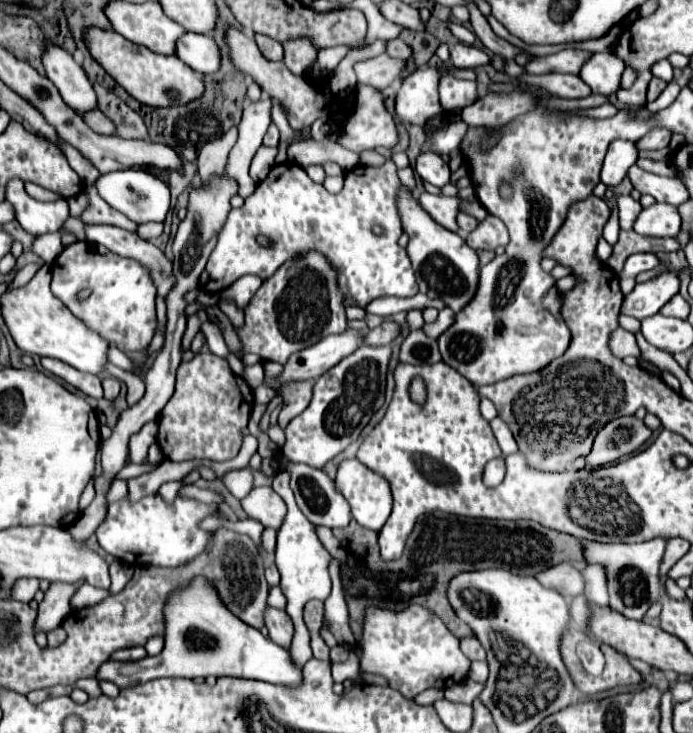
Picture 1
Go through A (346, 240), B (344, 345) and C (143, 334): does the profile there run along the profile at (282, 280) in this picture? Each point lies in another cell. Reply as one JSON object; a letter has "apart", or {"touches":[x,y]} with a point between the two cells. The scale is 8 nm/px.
{"A":{"touches":[328,260]},"B":{"touches":[313,344]},"C":"apart"}

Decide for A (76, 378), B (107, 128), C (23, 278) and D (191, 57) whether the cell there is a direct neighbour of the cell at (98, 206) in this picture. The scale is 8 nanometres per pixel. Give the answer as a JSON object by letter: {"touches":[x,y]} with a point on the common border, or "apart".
{"A":"apart","B":"apart","C":"apart","D":"apart"}

